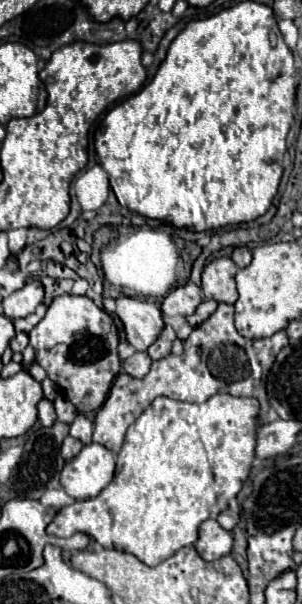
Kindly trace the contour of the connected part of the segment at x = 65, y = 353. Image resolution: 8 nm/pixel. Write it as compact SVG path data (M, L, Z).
M71 294L57 296L47 308L45 318L29 332L29 344L37 352L35 362L45 368L47 376L61 388L61 392L75 404L75 408L81 414L93 414L105 402L111 382L121 368L121 360L117 356L119 336L117 336L117 326L113 324L113 318L101 308L97 308L93 300L89 300L87 296L71 296Z

